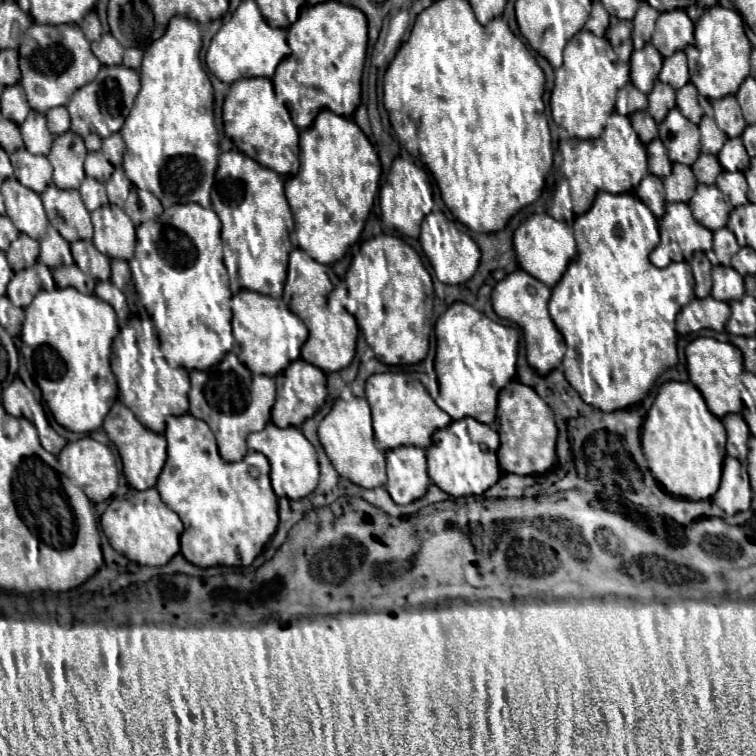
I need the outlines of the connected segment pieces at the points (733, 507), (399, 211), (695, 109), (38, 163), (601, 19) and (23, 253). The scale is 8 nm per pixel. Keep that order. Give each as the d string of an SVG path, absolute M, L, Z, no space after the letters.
M726 457L722 469L722 483L712 501L720 509L724 509L726 515L732 517L740 511L750 509L750 499L752 499L752 489L746 469L734 457Z
M396 157L392 163L392 169L386 177L386 183L380 189L382 223L390 229L396 229L398 233L402 233L406 237L418 237L420 223L432 211L432 205L434 203L432 203L432 189L430 189L428 173L422 167L418 167L416 163Z
M686 83L682 89L676 93L676 107L688 117L692 123L698 123L704 115L704 105L700 101L700 95L692 83Z
M22 147L10 155L10 161L16 179L36 193L42 193L52 181L52 165L44 155L32 155Z
M594 3L592 5L592 11L590 11L590 17L586 21L586 29L598 37L604 37L606 29L608 29L608 13L606 9L602 7L602 3Z
M20 233L20 237L10 245L10 249L6 251L8 263L12 265L14 271L22 271L32 267L38 261L39 242L24 233Z

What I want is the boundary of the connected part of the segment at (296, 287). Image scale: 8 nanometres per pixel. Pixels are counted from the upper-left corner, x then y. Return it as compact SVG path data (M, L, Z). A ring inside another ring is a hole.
M294 249L289 255L283 299L290 301L290 309L308 325L308 341L302 345L300 357L326 373L348 367L356 351L358 325L344 309L344 281L340 281L330 267L312 261L312 257L308 257L302 249Z

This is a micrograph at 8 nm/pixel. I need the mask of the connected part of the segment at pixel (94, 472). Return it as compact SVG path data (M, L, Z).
M85 435L74 441L68 443L60 455L58 455L58 473L60 474L60 481L64 489L65 485L73 491L83 491L88 495L90 501L98 503L98 501L106 501L114 495L116 487L118 487L118 467L116 467L116 459L114 453L108 445L94 441L89 435Z

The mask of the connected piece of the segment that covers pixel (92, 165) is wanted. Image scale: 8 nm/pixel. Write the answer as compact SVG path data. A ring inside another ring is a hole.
M96 151L96 153L88 153L86 163L84 163L84 171L86 171L88 177L98 179L98 181L104 183L104 181L110 179L114 167L112 167L112 163L100 151Z

